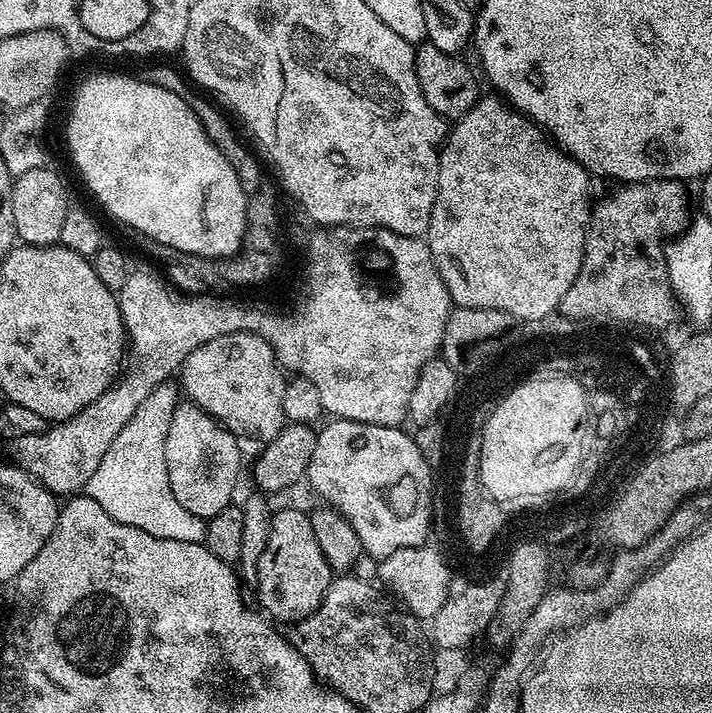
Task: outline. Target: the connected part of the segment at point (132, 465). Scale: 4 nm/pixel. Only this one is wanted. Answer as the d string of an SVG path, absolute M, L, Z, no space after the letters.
M175 379L154 386L142 400L142 406L134 410L130 422L118 430L118 438L110 442L110 450L106 450L98 470L90 477L86 494L120 524L146 530L146 534L154 538L203 544L205 517L190 514L190 510L174 498L166 470L166 434L170 434L170 418L174 418L174 410L181 400L182 392Z

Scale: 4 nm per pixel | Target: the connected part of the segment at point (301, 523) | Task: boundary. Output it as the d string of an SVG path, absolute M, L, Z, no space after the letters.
M284 508L280 513L277 511L272 517L266 548L257 564L254 589L260 598L259 607L276 622L301 620L318 610L333 579L332 567L322 554L322 546L318 546L314 526L310 526L309 513L299 512L296 508Z

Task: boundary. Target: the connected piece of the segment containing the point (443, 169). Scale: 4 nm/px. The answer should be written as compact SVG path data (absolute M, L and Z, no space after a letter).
M481 95L474 107L466 115L451 125L450 131L440 150L438 166L438 190L434 198L434 206L430 214L430 226L426 233L426 243L434 266L450 294L453 305L457 308L485 308L500 310L515 316L540 316L554 306L558 306L562 298L566 298L566 290L574 286L574 278L578 278L578 270L584 257L584 239L590 223L590 200L588 204L588 180L590 173L575 158L561 150L533 120L529 120L522 112L509 106L499 95Z

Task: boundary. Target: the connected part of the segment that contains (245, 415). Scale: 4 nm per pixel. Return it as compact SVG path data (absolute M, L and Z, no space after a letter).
M231 332L218 338L210 338L198 350L191 352L180 365L178 384L183 395L202 410L206 410L225 428L236 433L237 437L253 436L259 442L275 438L284 429L286 419L283 412L283 392L286 383L285 369L276 361L271 346L256 332Z

